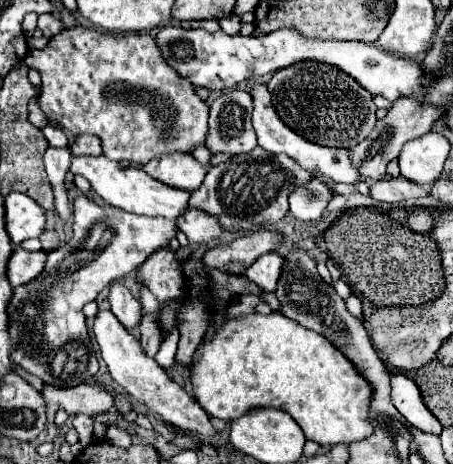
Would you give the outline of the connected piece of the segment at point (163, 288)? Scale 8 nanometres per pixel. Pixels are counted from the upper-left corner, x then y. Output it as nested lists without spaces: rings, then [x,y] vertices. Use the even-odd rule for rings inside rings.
[[[161,247],[151,253],[137,267],[137,283],[147,287],[163,305],[175,297],[183,297],[183,275],[181,261],[171,247]]]

